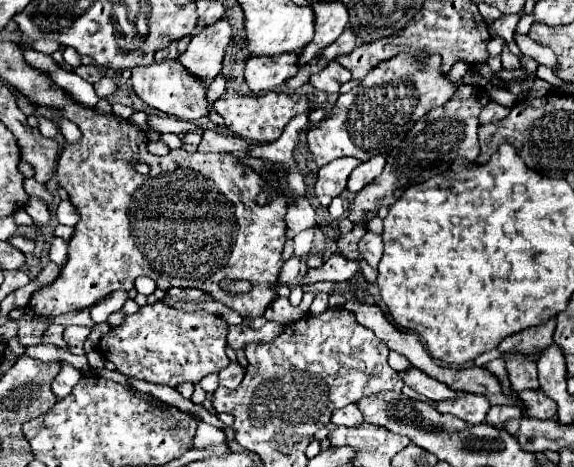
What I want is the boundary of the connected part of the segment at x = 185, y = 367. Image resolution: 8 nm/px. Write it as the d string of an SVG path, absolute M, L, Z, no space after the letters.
M162 302L146 304L136 314L112 328L98 344L100 354L116 364L116 370L154 384L176 386L180 382L200 382L210 372L228 366L226 356L228 322L206 310L180 312Z

